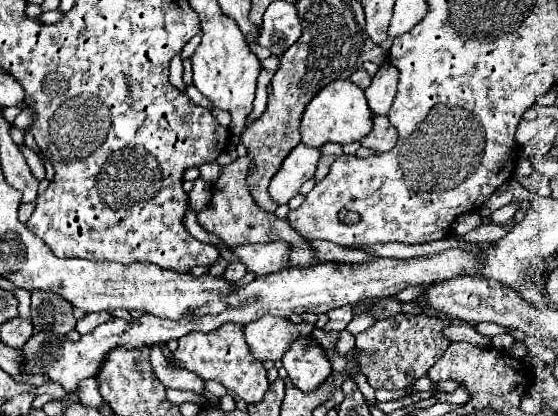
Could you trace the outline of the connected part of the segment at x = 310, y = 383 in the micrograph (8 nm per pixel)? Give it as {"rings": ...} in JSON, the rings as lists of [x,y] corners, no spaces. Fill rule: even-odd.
{"rings":[[[309,335],[295,339],[281,363],[287,369],[291,383],[305,393],[317,389],[331,373],[331,363],[325,351]]]}

